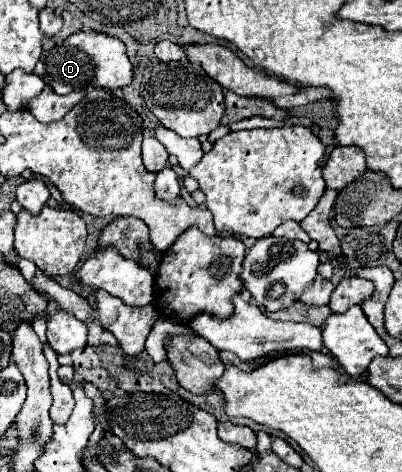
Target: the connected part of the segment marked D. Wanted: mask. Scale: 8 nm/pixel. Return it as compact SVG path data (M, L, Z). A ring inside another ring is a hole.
M75 32L61 44L45 48L33 72L41 76L43 82L49 84L57 94L87 90L87 86L113 92L133 82L133 64L125 54L125 44L113 36L99 32Z

